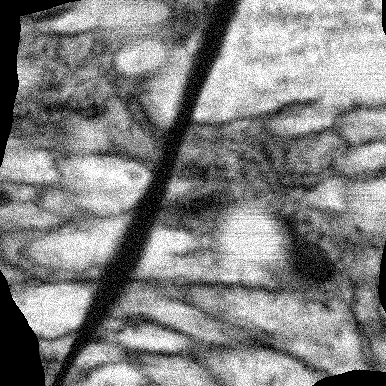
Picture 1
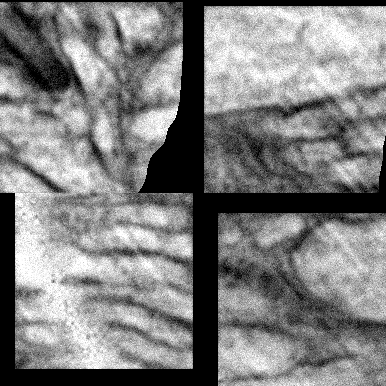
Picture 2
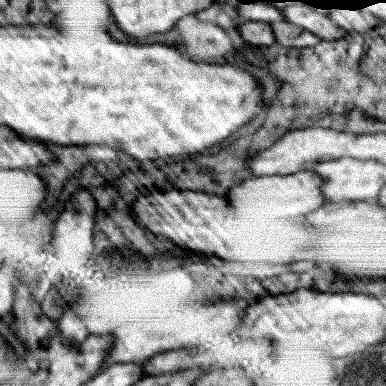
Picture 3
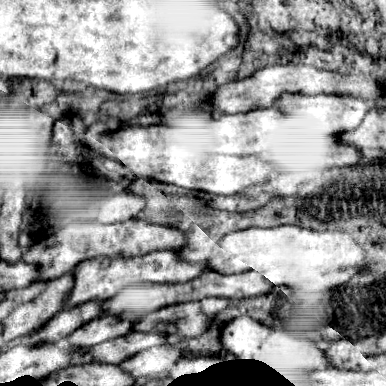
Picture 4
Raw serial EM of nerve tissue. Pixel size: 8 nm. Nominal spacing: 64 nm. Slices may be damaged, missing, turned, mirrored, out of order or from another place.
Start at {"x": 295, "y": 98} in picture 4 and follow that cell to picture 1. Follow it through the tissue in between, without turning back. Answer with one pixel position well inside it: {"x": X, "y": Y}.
{"x": 33, "y": 167}

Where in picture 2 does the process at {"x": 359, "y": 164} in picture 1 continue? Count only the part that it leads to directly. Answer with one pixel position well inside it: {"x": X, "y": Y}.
{"x": 357, "y": 172}

